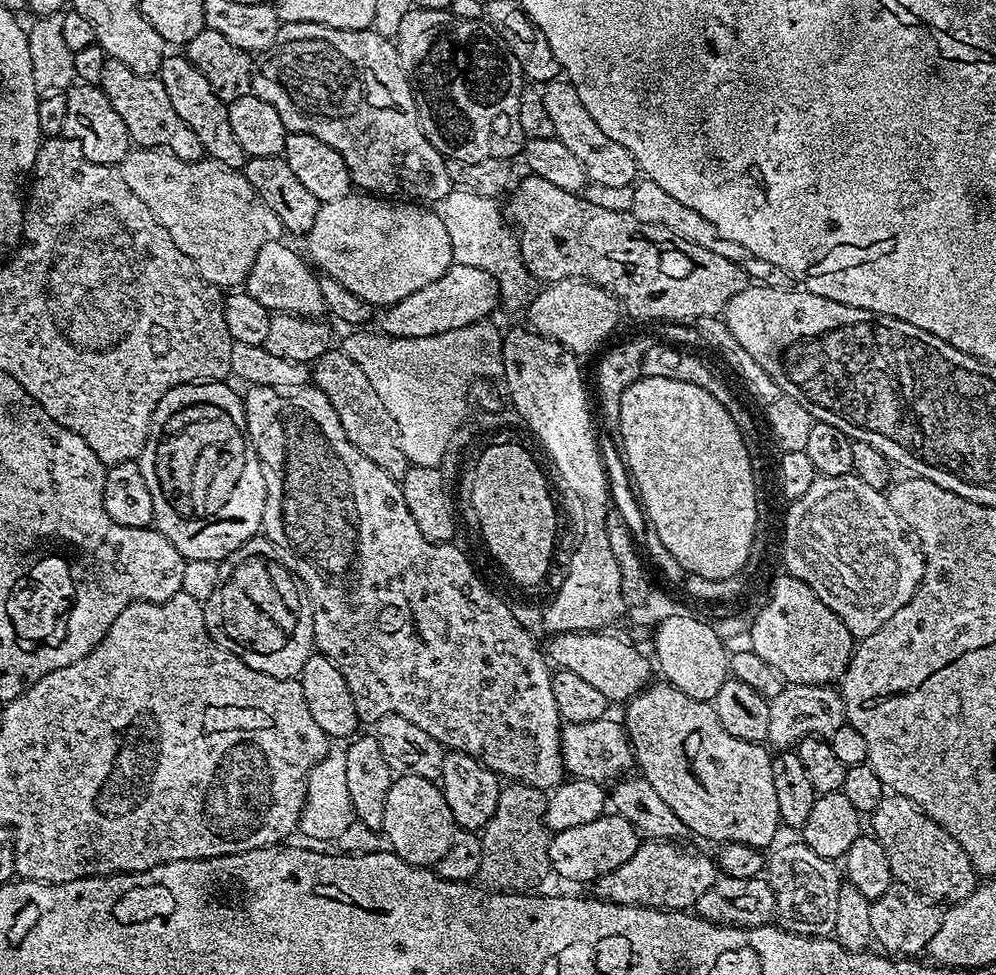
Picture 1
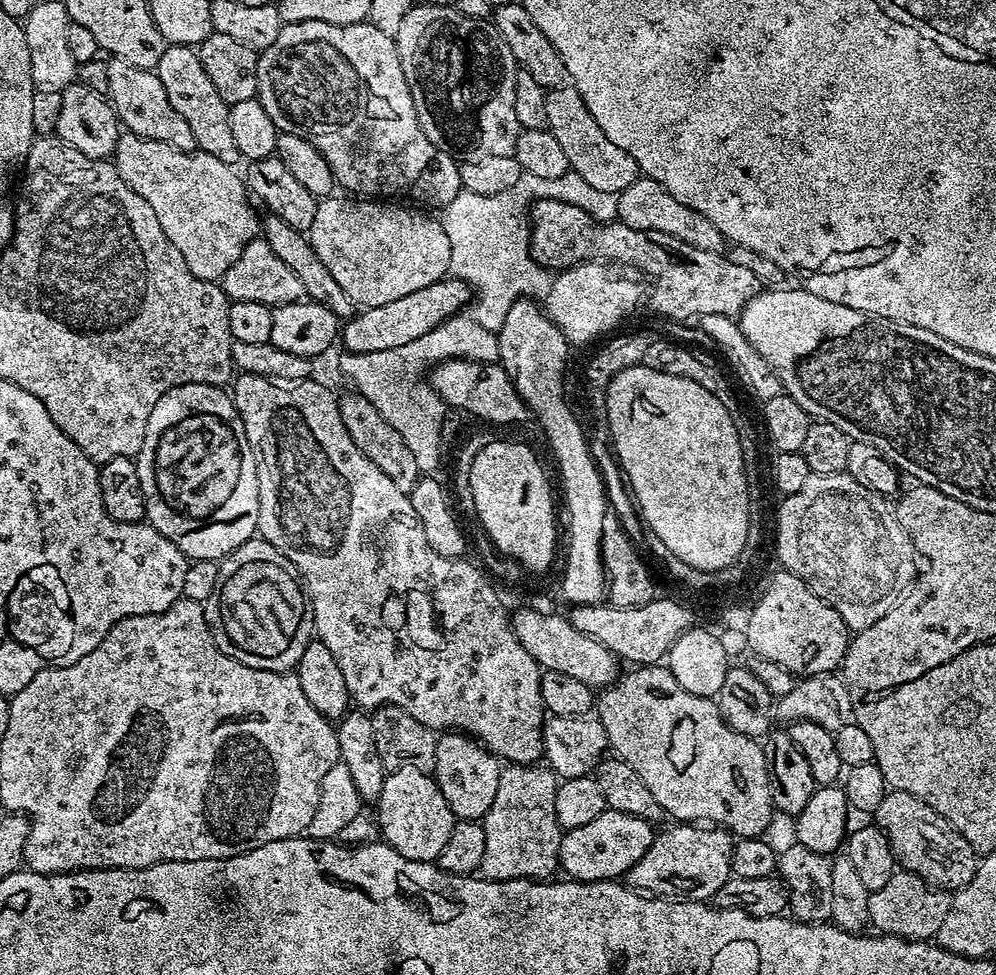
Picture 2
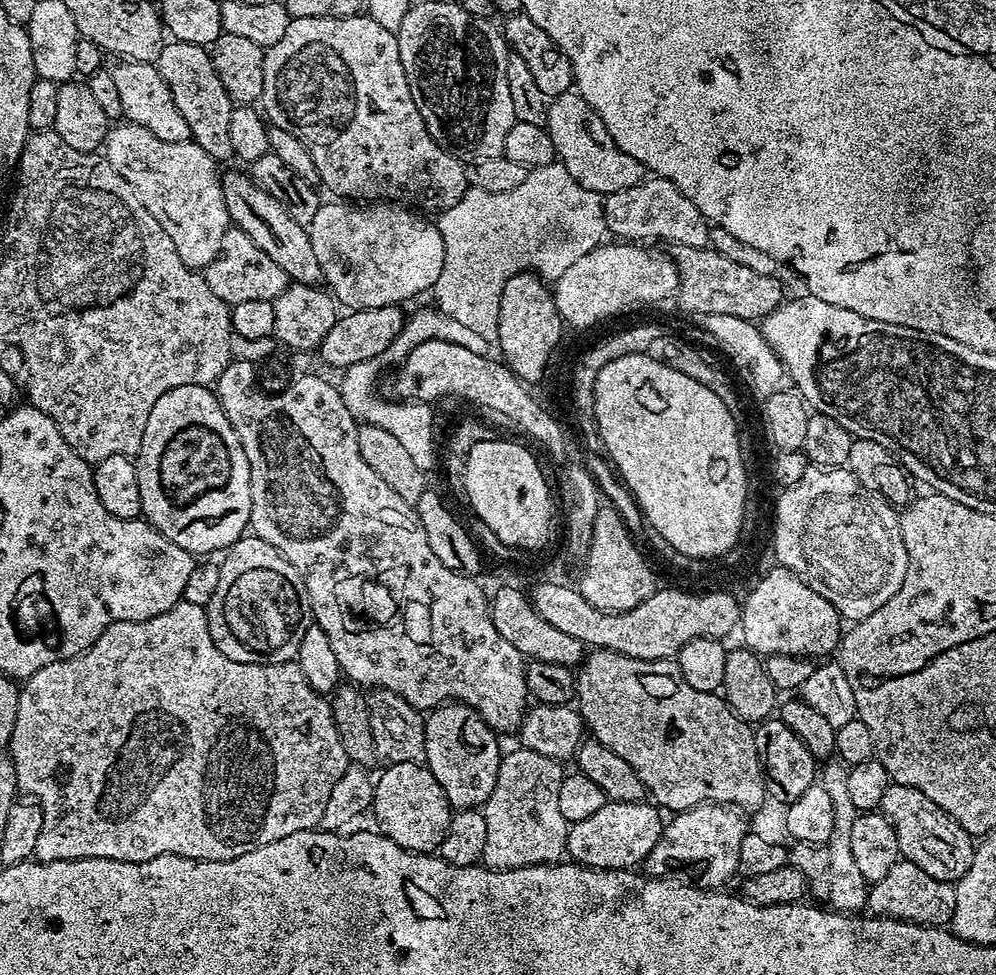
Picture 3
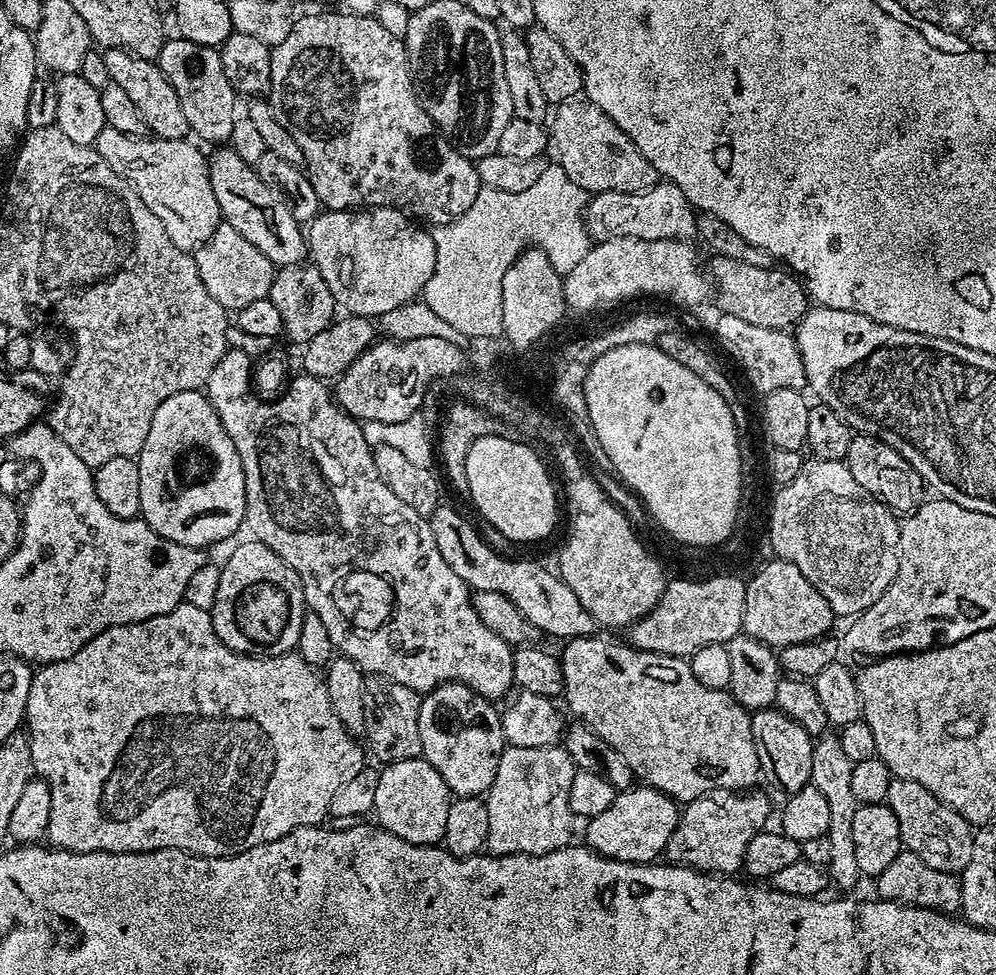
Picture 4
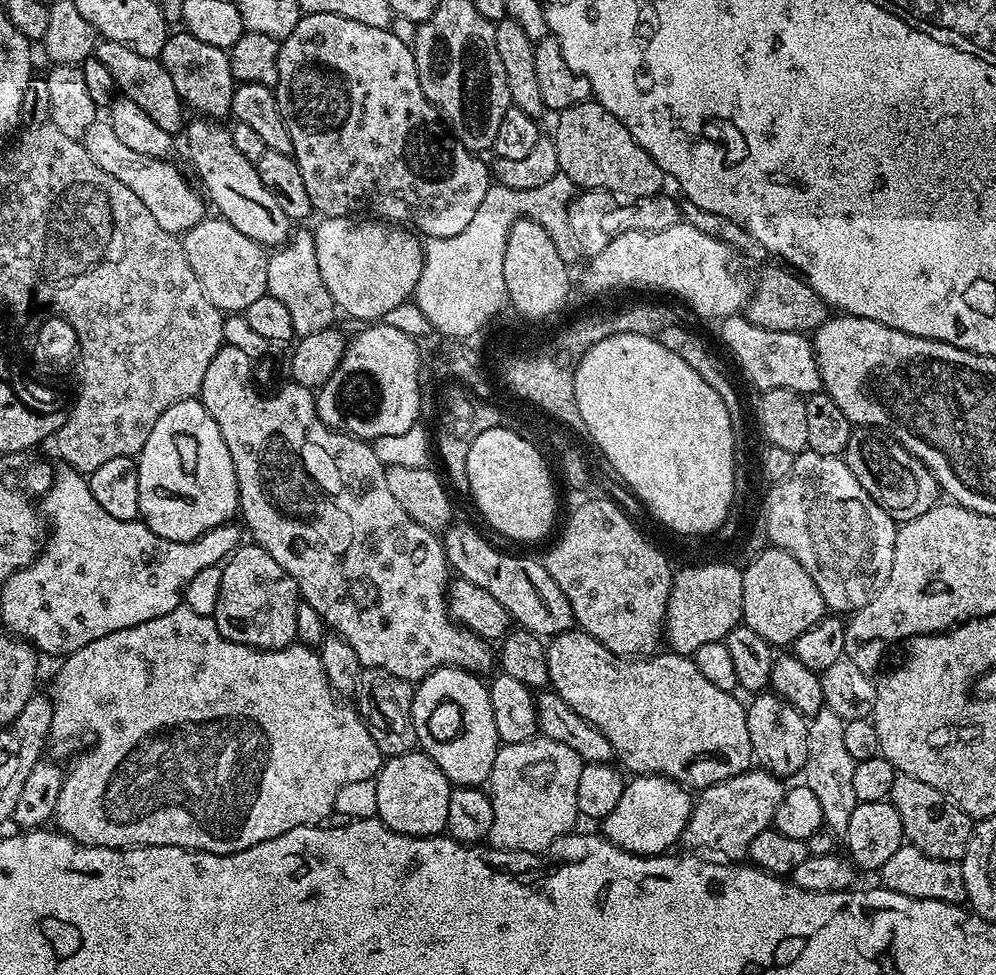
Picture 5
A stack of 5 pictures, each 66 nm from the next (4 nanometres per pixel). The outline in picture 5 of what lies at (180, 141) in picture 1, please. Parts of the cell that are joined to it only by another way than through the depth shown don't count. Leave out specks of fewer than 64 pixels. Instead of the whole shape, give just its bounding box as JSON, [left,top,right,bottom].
[94,39,186,134]

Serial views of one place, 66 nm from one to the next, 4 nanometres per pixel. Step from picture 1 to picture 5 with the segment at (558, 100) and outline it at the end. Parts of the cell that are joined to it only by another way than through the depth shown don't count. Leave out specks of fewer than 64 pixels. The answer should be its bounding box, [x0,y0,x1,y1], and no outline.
[554,98,666,198]

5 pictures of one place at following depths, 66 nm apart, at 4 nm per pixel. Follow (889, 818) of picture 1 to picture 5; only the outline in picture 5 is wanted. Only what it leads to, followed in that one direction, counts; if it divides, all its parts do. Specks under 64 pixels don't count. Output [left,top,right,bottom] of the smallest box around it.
[888,775,974,860]

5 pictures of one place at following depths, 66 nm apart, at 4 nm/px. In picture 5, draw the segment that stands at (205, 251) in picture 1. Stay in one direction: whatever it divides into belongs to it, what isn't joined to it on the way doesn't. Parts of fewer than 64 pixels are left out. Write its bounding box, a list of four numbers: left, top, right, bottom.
[82,118,205,234]

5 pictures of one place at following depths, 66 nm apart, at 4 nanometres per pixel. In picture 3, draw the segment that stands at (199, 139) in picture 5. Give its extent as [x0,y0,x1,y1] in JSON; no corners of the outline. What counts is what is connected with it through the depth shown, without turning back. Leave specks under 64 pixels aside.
[220,172,324,285]

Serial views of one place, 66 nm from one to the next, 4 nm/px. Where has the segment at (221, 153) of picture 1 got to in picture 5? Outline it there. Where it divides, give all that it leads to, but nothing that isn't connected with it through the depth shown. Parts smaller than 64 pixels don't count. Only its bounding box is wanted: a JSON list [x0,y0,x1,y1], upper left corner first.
[158,30,236,121]

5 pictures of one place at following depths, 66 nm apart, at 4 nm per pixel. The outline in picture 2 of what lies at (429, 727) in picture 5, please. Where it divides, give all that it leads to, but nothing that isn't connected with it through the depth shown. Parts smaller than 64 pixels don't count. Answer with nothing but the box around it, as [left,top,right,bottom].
[434,730,501,821]

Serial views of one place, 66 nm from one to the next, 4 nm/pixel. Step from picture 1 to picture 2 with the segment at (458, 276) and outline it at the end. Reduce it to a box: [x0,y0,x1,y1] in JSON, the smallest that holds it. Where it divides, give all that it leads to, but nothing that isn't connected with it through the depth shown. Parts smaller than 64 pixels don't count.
[342,278,473,352]

